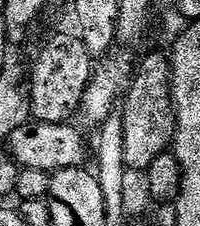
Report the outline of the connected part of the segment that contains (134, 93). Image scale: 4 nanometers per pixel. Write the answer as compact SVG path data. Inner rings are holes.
M167 54L148 55L135 68L122 100L122 133L129 172L147 172L159 155L173 146L176 138L176 106L172 100L172 65Z

